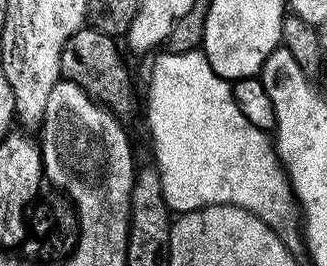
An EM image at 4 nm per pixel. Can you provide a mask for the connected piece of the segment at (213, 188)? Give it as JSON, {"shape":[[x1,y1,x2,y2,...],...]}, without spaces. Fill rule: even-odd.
{"shape":[[202,49,190,50,184,54,160,53,161,56,151,66,151,105,147,108,147,122,151,125,151,138,155,141,155,159,154,165,159,171,159,182,163,186,163,195,167,201,168,211,176,215,188,214,194,210,202,210,205,206,236,206,245,208,253,212,264,224,280,238,282,242,287,243,288,247,295,248,301,242,301,207,295,201,295,193,291,190,291,181,287,179,287,173,283,171,283,166,275,155,275,147,268,131,261,128,253,128,245,116,241,116,241,108,237,108,237,100,233,100,231,91,232,83,223,79,210,67,209,60,203,54]]}

